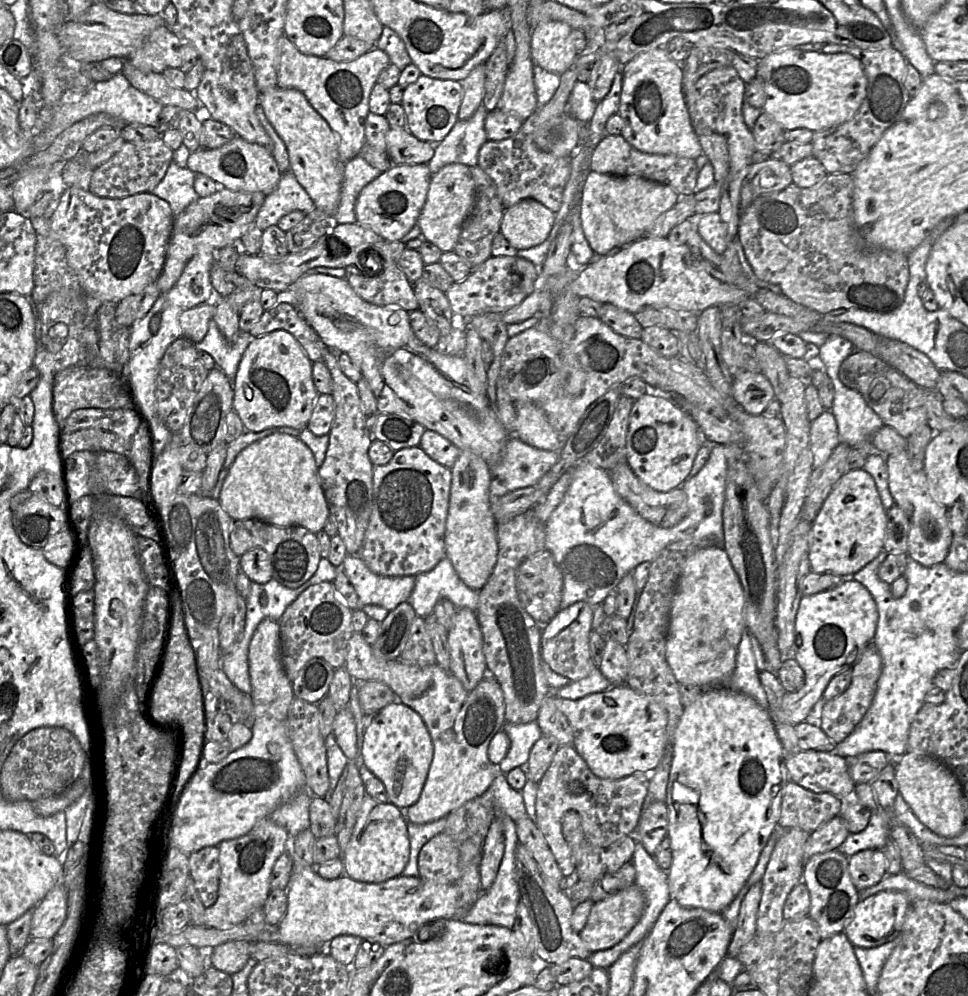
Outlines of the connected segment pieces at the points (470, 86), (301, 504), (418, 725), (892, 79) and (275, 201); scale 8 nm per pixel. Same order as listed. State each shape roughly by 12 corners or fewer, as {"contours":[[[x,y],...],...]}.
{"contours":[[[486,65],[459,81],[464,95],[458,119],[470,118],[482,104]],[[272,433],[243,449],[219,502],[232,520],[330,516],[312,451]],[[398,699],[365,728],[361,764],[388,802],[420,798],[433,755],[423,719]],[[893,46],[821,52],[862,63],[866,95],[855,115],[814,132],[828,174],[852,174],[910,100],[907,60]],[[291,171],[282,173],[255,222],[260,230],[277,225],[294,210],[315,205]]]}

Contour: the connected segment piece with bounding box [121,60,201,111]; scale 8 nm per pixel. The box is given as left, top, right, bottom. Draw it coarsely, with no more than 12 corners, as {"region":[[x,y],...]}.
{"region":[[125,60],[132,86],[164,106],[201,109],[194,92],[171,85],[162,73],[141,71]]}

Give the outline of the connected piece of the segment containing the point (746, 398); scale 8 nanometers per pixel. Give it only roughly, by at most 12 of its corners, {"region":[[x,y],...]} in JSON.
{"region":[[742,371],[732,395],[751,415],[762,415],[775,398],[761,373]]}

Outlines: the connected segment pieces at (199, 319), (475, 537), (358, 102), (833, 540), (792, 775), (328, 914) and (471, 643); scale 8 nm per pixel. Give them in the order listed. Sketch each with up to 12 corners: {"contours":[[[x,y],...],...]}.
{"contours":[[[213,289],[207,302],[179,315],[182,337],[201,342],[225,297]],[[489,465],[451,467],[445,556],[480,591],[498,558]],[[278,41],[277,85],[301,91],[339,137],[366,143],[369,97],[390,63],[377,47],[348,62]],[[863,469],[812,523],[811,570],[853,577],[884,550],[886,510]],[[834,751],[785,756],[788,780],[815,793],[854,795],[848,759]],[[295,868],[276,941],[386,947],[458,914],[457,882]],[[458,608],[447,632],[450,671],[467,691],[486,677],[476,613]]]}

